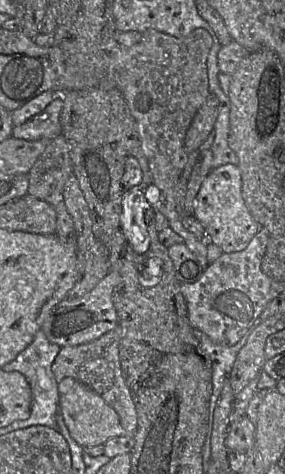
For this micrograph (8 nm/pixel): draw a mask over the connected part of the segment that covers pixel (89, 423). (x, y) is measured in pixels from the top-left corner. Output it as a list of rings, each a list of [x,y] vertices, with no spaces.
[[[72,377],[58,384],[59,410],[71,437],[83,448],[104,445],[107,440],[123,435],[117,412],[93,389]]]

